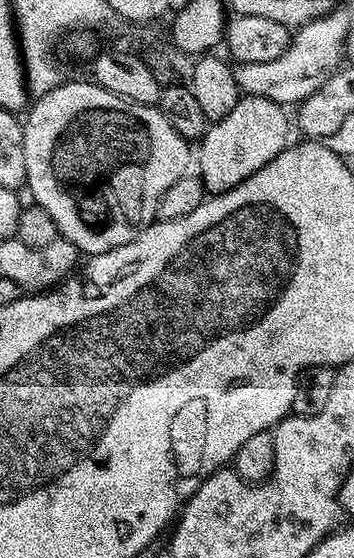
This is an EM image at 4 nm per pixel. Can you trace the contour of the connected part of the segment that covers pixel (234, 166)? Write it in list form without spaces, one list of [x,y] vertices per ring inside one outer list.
[[[244,95],[226,117],[209,126],[198,143],[199,168],[196,169],[209,194],[220,194],[238,186],[289,146],[290,123],[285,111],[281,104],[269,98]]]

